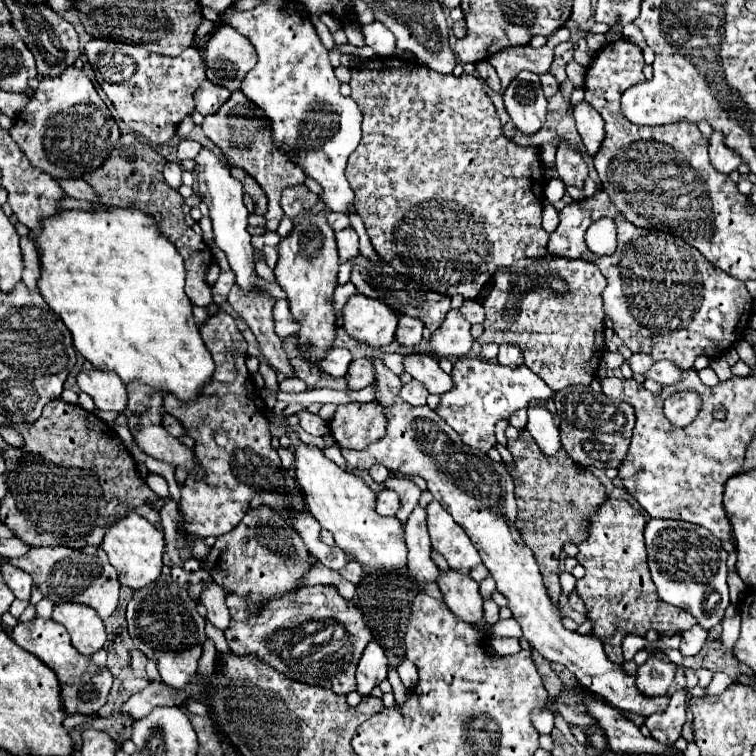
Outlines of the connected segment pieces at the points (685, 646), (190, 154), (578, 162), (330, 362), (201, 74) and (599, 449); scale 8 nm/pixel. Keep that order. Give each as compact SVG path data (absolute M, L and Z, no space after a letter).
M694 625L694 627L690 627L688 631L684 631L684 633L682 633L682 643L680 643L680 653L682 653L684 657L696 655L696 653L702 649L702 645L704 645L706 635L708 635L708 633L706 633L700 625Z
M182 139L180 145L176 147L176 155L180 161L184 159L194 159L198 155L198 151L202 149L202 145L198 141L192 141L192 139Z
M560 139L558 143L554 167L566 185L574 185L578 189L584 187L584 179L588 179L588 165L582 159L582 153L574 149L566 139Z
M332 347L326 351L326 355L320 359L320 371L332 375L332 377L344 377L346 369L352 361L352 355L348 349L340 349L340 347Z
M92 39L86 43L86 57L96 73L96 81L118 111L118 117L134 133L158 145L168 143L178 123L192 113L192 95L206 79L204 61L194 47L188 47L178 57L166 57L116 41Z
M572 385L556 393L556 413L560 417L560 439L568 455L582 467L618 469L626 457L632 429L634 429L634 409L624 403L608 401L602 393L594 393L592 387Z

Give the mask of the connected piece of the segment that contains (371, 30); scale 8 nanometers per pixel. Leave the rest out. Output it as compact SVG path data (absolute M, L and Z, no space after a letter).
M372 23L372 25L360 25L360 31L364 35L364 43L372 47L378 55L392 55L394 53L394 35L382 25L382 23Z

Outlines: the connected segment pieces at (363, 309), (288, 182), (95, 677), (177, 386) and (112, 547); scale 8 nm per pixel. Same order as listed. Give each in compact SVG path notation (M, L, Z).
M352 295L342 311L342 323L350 337L378 349L394 341L398 313L378 299Z
M234 91L232 97L214 115L204 117L202 131L216 147L222 149L222 153L226 155L226 159L232 167L236 167L236 165L242 167L264 189L264 193L268 197L268 213L264 215L266 231L276 231L278 223L284 215L280 209L280 193L284 187L304 183L304 173L292 161L288 161L280 149L276 149L272 145L270 123L264 119L264 115L262 117L238 117L238 115L232 115L230 109L258 109L258 107L254 103L250 103L240 91Z
M36 617L34 621L18 623L12 629L12 639L16 645L20 645L22 649L26 649L34 657L38 657L46 667L50 667L56 673L56 677L60 679L60 699L62 699L62 707L64 707L66 715L76 715L76 713L88 715L88 717L98 715L100 707L106 703L106 697L110 693L112 675L110 675L108 667L96 665L90 657L80 655L72 647L66 627L62 627L54 619Z
M100 207L96 211L58 211L52 217L46 217L40 223L40 233L32 235L34 245L38 247L40 253L40 279L38 279L38 289L48 303L48 307L60 315L64 325L72 333L72 343L74 347L96 367L102 371L114 371L118 377L128 383L128 381L142 381L150 383L154 389L160 393L172 393L178 399L194 399L200 393L200 387L206 385L214 373L214 361L210 351L204 347L204 341L198 331L198 323L192 317L192 303L184 293L184 261L178 255L176 247L158 231L158 225L154 223L154 217L146 215L144 211L132 209L132 207Z
M130 513L122 519L116 519L112 523L112 527L106 529L106 535L104 535L104 541L100 547L106 551L108 561L118 571L120 583L126 587L132 587L132 589L146 587L152 581L156 581L158 575L162 573L164 535L162 535L162 531L158 531L152 523L148 523L138 513Z

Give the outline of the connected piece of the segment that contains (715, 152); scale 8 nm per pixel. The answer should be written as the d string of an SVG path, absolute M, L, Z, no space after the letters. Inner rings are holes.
M712 131L710 135L710 161L722 173L732 173L742 159L738 159L736 151L730 151L722 139L720 131Z

